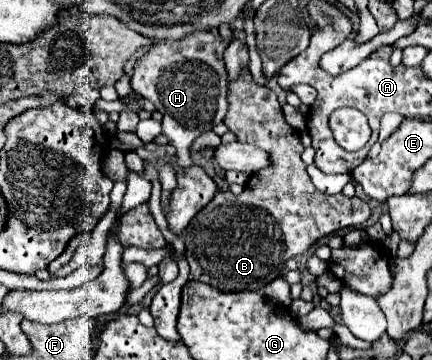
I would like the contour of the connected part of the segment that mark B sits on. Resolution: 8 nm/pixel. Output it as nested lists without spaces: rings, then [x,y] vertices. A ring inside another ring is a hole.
[[[244,71],[238,81],[228,85],[228,113],[224,123],[238,141],[268,151],[272,163],[254,173],[246,183],[248,189],[240,195],[218,191],[190,221],[186,227],[190,279],[200,279],[222,291],[260,291],[282,273],[282,265],[290,257],[308,251],[314,241],[346,227],[358,227],[370,219],[372,209],[360,197],[314,191],[306,165],[300,159],[304,145],[298,131],[286,123],[276,93],[266,85],[258,85],[250,71]]]

